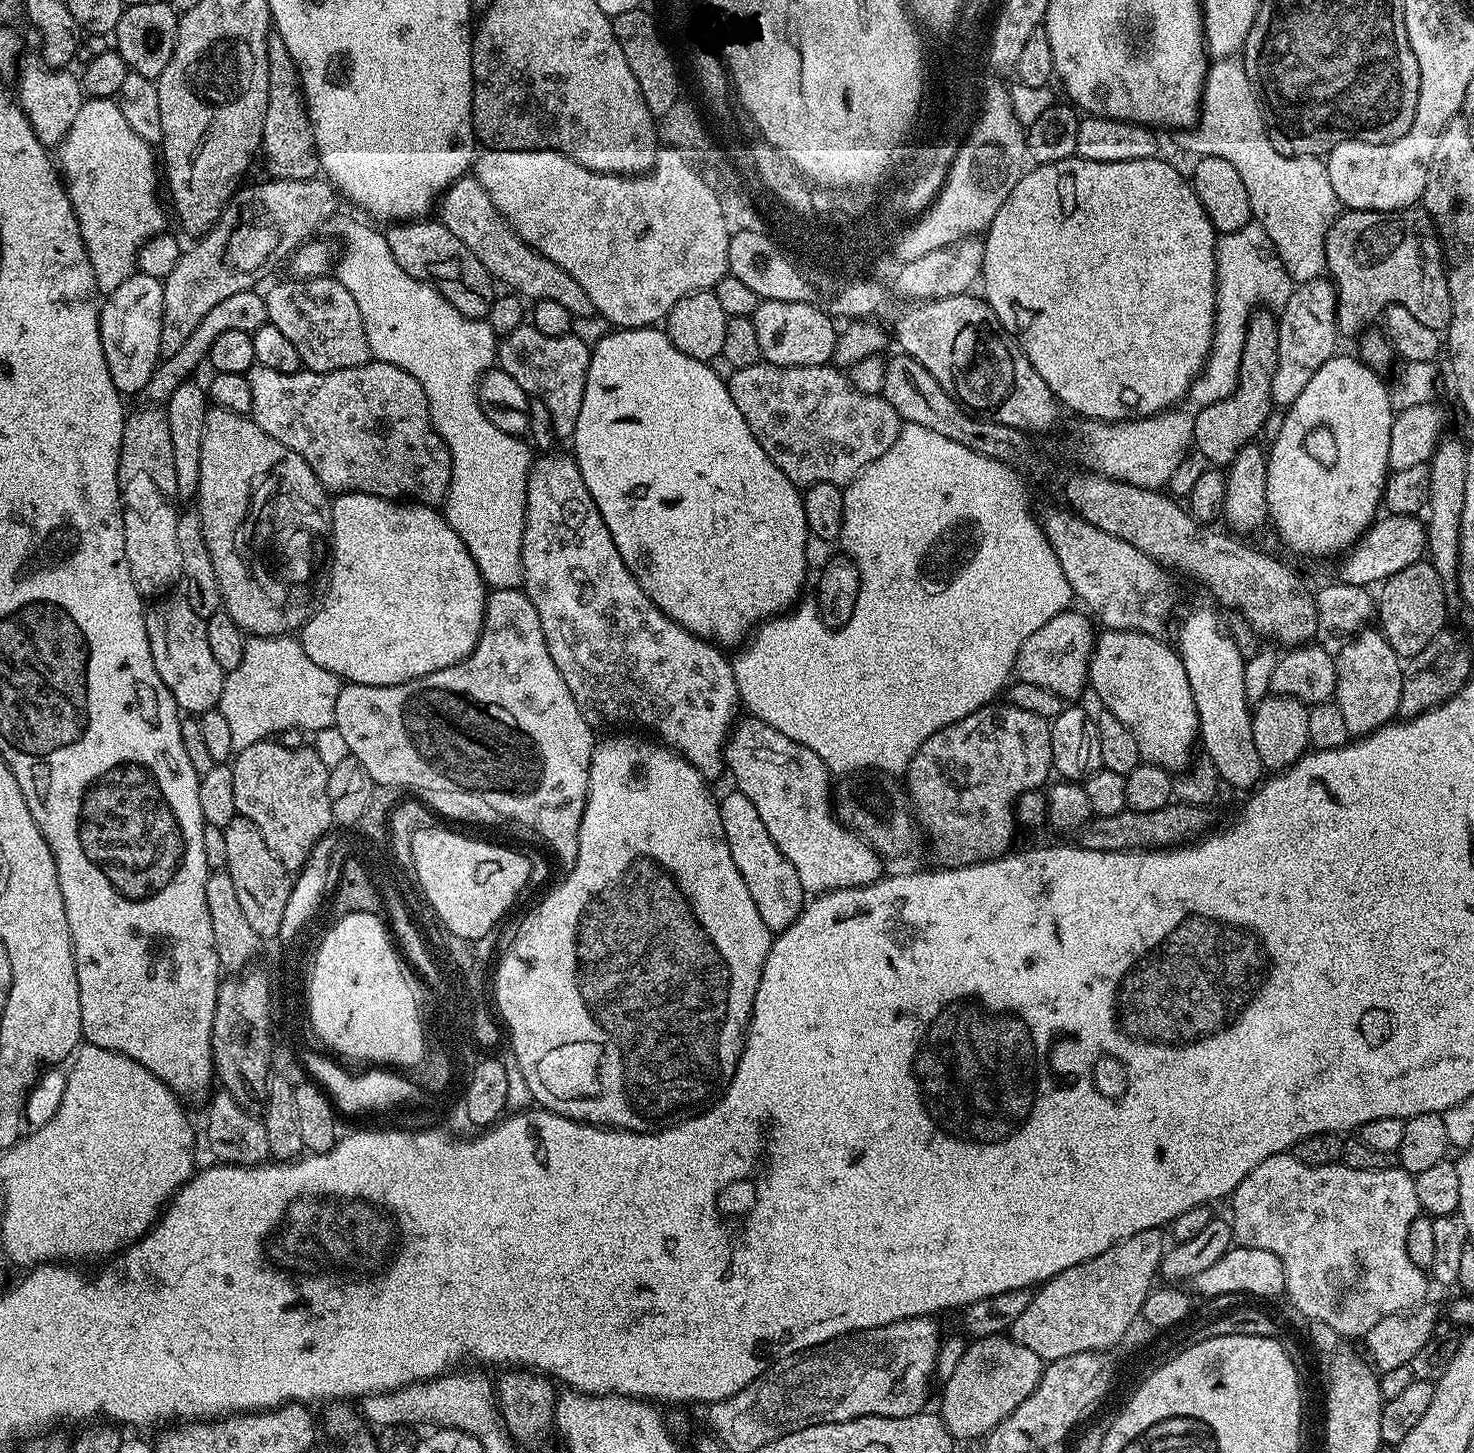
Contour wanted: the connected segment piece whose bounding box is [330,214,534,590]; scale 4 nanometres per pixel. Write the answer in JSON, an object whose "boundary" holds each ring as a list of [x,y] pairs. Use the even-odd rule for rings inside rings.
{"boundary":[[[343,214],[332,217],[331,235],[338,238],[342,245],[340,258],[334,269],[335,279],[340,280],[342,286],[350,290],[354,302],[358,302],[358,314],[362,314],[369,353],[375,359],[390,362],[406,370],[406,374],[414,374],[426,394],[432,424],[436,427],[436,433],[446,442],[452,459],[448,496],[442,505],[444,519],[456,531],[458,538],[474,558],[480,577],[489,589],[520,588],[524,583],[520,551],[526,518],[526,486],[534,452],[527,443],[523,444],[525,441],[521,437],[498,430],[498,426],[494,426],[494,422],[486,418],[484,407],[480,405],[480,379],[497,363],[498,335],[487,319],[466,318],[458,310],[454,310],[454,306],[450,306],[446,298],[442,298],[438,289],[422,283],[421,280],[410,278],[410,274],[406,274],[406,270],[402,270],[402,266],[394,262],[387,235],[371,228],[376,227],[371,223],[368,224],[351,220]]]}

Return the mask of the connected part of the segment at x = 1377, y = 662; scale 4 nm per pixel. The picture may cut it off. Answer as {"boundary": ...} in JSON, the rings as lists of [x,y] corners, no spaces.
{"boundary":[[[1368,626],[1345,639],[1340,653],[1335,653],[1336,694],[1334,703],[1342,710],[1349,737],[1369,736],[1383,724],[1391,724],[1397,719],[1402,698],[1402,658],[1390,646],[1384,633]]]}

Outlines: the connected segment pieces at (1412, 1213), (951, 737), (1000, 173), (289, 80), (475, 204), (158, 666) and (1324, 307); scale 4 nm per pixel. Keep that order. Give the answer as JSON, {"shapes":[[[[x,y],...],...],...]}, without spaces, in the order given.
{"shapes":[[[[1279,1152],[1276,1156],[1266,1158],[1266,1162],[1258,1162],[1258,1166],[1254,1166],[1254,1170],[1250,1170],[1250,1174],[1246,1174],[1246,1178],[1242,1178],[1239,1186],[1232,1191],[1230,1203],[1232,1203],[1230,1223],[1233,1241],[1241,1248],[1270,1250],[1270,1254],[1279,1258],[1284,1271],[1286,1296],[1292,1299],[1293,1306],[1304,1315],[1305,1321],[1326,1322],[1326,1326],[1334,1326],[1334,1330],[1338,1330],[1341,1338],[1348,1338],[1348,1336],[1363,1338],[1370,1330],[1370,1326],[1382,1322],[1382,1318],[1399,1316],[1413,1311],[1425,1303],[1422,1289],[1408,1288],[1410,1265],[1406,1254],[1406,1230],[1410,1230],[1410,1222],[1414,1222],[1414,1218],[1421,1215],[1418,1190],[1414,1190],[1413,1173],[1406,1172],[1401,1167],[1390,1170],[1354,1170],[1343,1162],[1314,1166],[1304,1164],[1294,1154]]],[[[993,702],[988,707],[980,708],[974,714],[930,734],[930,738],[926,738],[926,742],[922,742],[922,746],[918,746],[914,758],[908,764],[906,791],[919,827],[922,829],[927,843],[928,840],[932,843],[932,856],[937,860],[937,865],[940,868],[960,868],[963,864],[980,864],[984,860],[996,860],[1000,856],[1009,855],[1010,849],[1013,847],[1013,845],[1011,846],[1012,839],[1016,836],[1016,828],[1018,829],[1015,809],[1017,798],[1027,792],[1043,789],[1049,783],[1048,775],[1053,775],[1053,772],[1051,723],[1042,719],[1038,714],[1030,714],[1030,710],[1018,710],[1018,706],[1007,702]]],[[[1003,83],[989,86],[984,103],[983,119],[972,132],[967,147],[960,147],[949,170],[946,190],[941,190],[937,204],[911,225],[912,236],[904,240],[908,248],[941,248],[959,240],[966,240],[983,233],[990,226],[996,205],[1020,172],[1020,162],[1026,158],[1026,132],[1015,118],[1011,108],[1011,94]]],[[[275,34],[268,37],[268,65],[270,66],[270,90],[266,102],[266,126],[262,156],[268,159],[268,168],[278,180],[310,180],[321,171],[316,157],[316,143],[312,123],[308,117],[308,104],[304,101],[304,88],[300,85],[300,71],[296,68],[286,42]]],[[[465,174],[455,180],[449,188],[445,188],[438,201],[438,219],[440,223],[454,234],[482,266],[492,276],[493,281],[505,284],[505,289],[511,290],[515,295],[528,302],[545,300],[546,302],[559,302],[565,310],[570,310],[573,317],[591,316],[594,309],[590,302],[590,294],[570,278],[562,266],[550,262],[541,252],[535,252],[519,234],[512,229],[510,222],[490,202],[490,194],[482,188],[475,175]]],[[[186,598],[164,599],[157,599],[157,604],[149,603],[144,613],[146,638],[150,642],[150,658],[154,658],[154,670],[158,670],[158,678],[166,682],[166,690],[170,690],[181,713],[209,712],[219,705],[226,674],[210,650],[205,617],[194,614],[194,606],[190,606]]],[[[1319,278],[1296,284],[1286,306],[1278,312],[1278,370],[1272,375],[1272,402],[1286,410],[1306,390],[1306,385],[1331,356],[1337,355],[1336,286],[1331,279]]]]}

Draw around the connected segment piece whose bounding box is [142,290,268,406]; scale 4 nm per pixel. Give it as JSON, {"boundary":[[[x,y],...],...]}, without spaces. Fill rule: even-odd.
{"boundary":[[[242,290],[238,294],[230,294],[230,298],[218,302],[218,306],[206,314],[206,318],[202,318],[202,322],[198,322],[197,329],[194,334],[190,334],[190,338],[186,338],[186,343],[178,350],[178,354],[166,356],[157,364],[154,374],[150,378],[150,382],[146,382],[142,393],[143,399],[148,400],[147,403],[152,406],[160,406],[168,401],[170,394],[174,394],[174,390],[187,380],[193,379],[196,367],[207,361],[208,351],[214,342],[214,338],[218,338],[218,334],[222,334],[225,330],[246,330],[247,332],[256,332],[258,329],[268,323],[268,311],[266,310],[266,302],[264,296],[256,290]]]}

